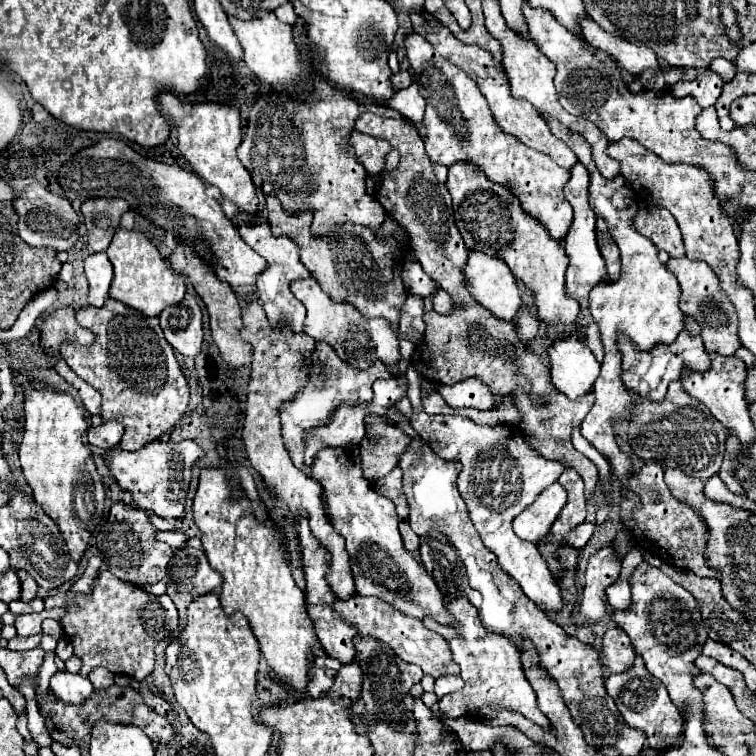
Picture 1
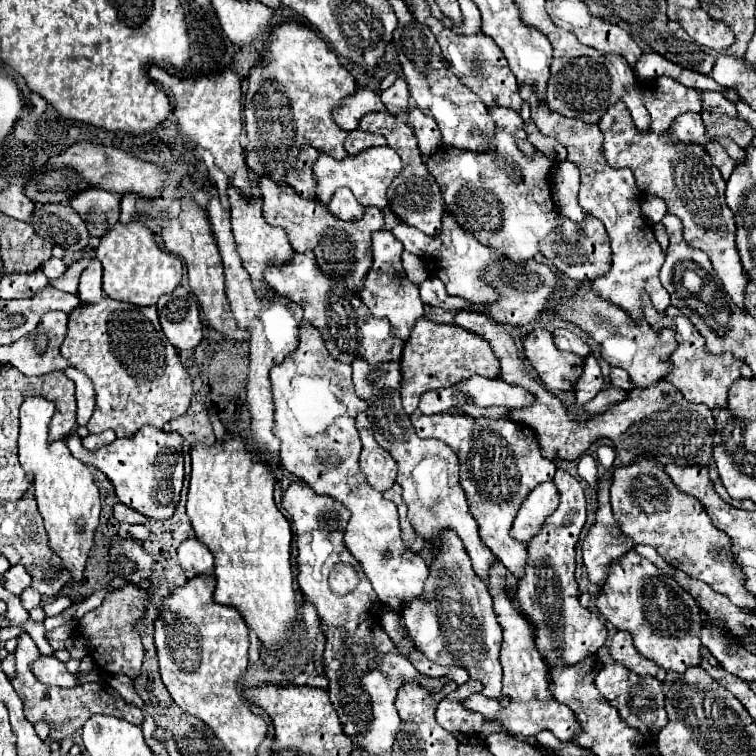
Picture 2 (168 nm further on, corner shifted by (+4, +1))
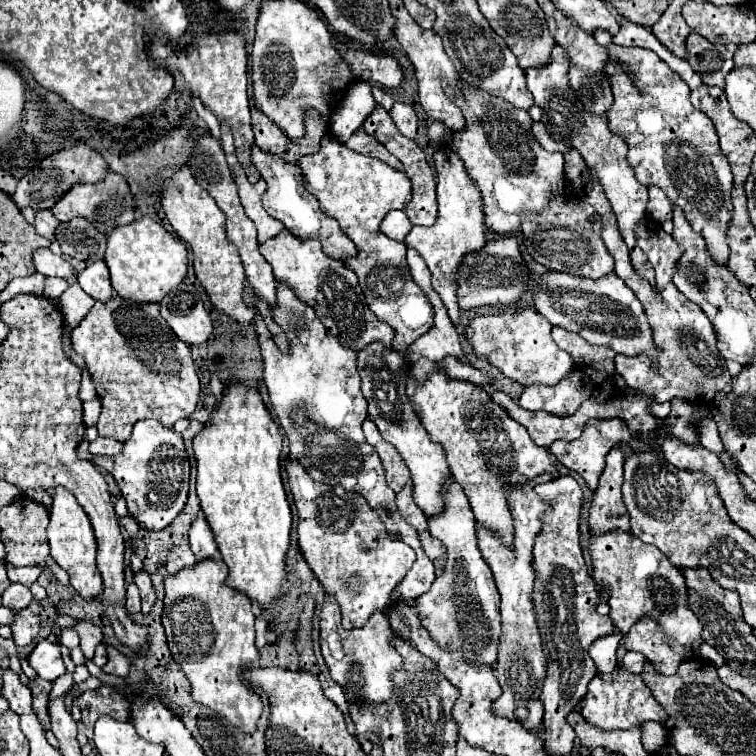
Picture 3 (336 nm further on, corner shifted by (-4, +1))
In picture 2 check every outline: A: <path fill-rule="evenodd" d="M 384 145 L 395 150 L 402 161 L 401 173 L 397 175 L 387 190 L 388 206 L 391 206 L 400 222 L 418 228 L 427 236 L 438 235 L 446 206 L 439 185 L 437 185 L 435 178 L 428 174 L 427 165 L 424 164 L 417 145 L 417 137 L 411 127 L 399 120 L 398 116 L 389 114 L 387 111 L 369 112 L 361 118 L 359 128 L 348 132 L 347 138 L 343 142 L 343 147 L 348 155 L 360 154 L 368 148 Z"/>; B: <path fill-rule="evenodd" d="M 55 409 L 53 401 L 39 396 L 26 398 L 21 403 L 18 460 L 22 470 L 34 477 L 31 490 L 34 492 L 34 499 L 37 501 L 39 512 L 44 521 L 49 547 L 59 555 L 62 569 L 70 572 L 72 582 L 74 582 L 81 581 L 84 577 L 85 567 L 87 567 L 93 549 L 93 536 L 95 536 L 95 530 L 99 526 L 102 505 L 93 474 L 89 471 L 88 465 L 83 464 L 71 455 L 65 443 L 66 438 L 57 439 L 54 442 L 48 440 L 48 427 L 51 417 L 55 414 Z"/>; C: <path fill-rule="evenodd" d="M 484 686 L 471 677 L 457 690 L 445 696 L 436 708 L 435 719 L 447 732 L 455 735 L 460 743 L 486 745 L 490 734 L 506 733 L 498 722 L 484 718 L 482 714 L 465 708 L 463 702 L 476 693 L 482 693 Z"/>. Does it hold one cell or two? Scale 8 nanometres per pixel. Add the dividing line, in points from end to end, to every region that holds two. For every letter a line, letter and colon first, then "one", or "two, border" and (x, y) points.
A: two, border (359, 128), (380, 134), (386, 144)
B: one
C: one

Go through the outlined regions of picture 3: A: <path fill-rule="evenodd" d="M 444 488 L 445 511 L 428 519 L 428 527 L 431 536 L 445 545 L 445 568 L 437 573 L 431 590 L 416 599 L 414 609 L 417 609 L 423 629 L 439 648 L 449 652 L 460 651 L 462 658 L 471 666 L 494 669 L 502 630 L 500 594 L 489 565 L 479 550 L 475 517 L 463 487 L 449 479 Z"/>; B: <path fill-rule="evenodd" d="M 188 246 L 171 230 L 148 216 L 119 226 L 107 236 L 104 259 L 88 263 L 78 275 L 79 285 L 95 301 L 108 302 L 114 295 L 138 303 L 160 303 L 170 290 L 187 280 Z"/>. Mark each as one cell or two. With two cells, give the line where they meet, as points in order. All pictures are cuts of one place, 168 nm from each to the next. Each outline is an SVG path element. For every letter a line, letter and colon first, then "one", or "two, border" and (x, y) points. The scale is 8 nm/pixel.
A: one
B: two, border (104, 259), (109, 273), (110, 284), (115, 293)

